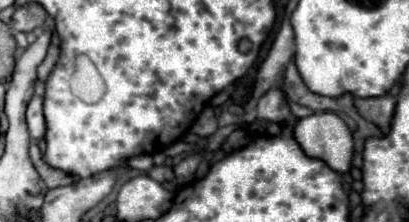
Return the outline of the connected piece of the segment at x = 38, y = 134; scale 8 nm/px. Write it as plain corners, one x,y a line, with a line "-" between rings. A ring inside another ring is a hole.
32,96
28,110
26,110
26,122
28,122
30,136
34,140
42,140
46,136
46,122
44,122
44,114
42,114
42,98
40,96

